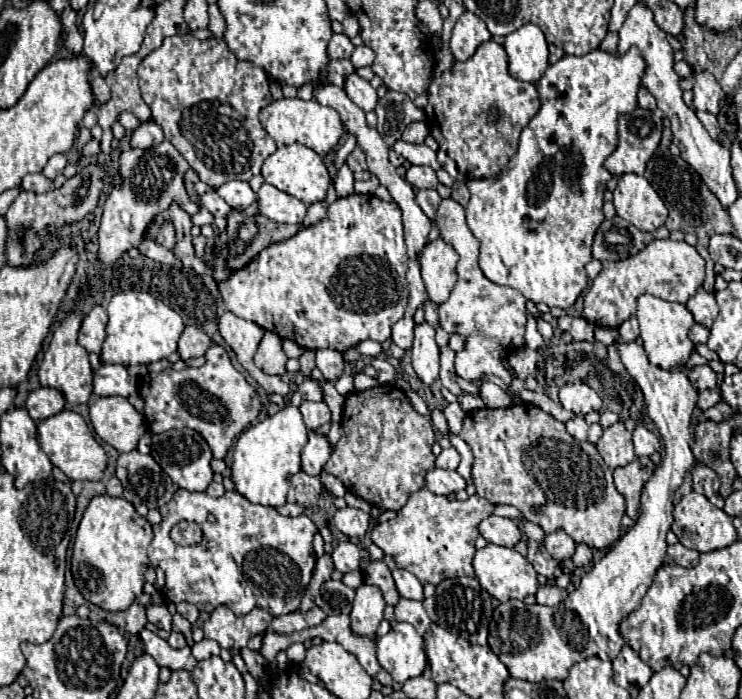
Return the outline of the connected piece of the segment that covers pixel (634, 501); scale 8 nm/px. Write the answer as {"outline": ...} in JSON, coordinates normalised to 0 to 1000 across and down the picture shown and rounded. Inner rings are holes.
{"outline":[[[871,652],[857,655],[846,667],[838,667],[838,670],[827,672],[830,701],[841,710],[841,715],[844,715],[844,735],[852,744],[857,744],[857,738],[860,738],[863,704],[865,704],[868,690],[879,681],[879,675],[881,675],[881,664]]]}

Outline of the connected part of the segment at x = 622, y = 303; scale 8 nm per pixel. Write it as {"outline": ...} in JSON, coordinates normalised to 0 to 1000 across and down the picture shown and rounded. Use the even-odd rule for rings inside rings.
{"outline":[[[881,343],[857,366],[833,375],[814,375],[811,389],[798,401],[787,423],[787,455],[803,466],[833,469],[844,455],[857,449],[857,426],[868,418],[900,432],[925,435],[949,403],[949,369],[922,343]]]}

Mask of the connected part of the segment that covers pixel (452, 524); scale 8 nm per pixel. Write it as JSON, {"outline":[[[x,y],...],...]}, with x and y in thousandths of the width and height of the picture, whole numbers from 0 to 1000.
{"outline":[[[569,698],[553,710],[544,727],[523,747],[501,755],[501,775],[526,793],[536,813],[555,818],[569,835],[593,835],[604,827],[639,824],[639,773],[644,770],[644,750],[666,732],[666,721],[639,707],[631,715],[604,715]]]}

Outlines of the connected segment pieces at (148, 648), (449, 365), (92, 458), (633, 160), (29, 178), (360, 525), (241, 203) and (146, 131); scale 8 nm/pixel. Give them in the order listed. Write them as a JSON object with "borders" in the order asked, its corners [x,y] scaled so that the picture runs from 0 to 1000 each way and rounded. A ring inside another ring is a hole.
{"borders":[[[[194,898],[189,904],[189,916],[194,921],[194,933],[199,933],[216,953],[224,953],[229,959],[259,959],[267,944],[259,938],[256,927],[243,927],[243,930],[235,930],[226,924],[224,916],[218,916],[213,907],[202,904],[199,898]]],[[[604,495],[596,501],[596,512],[593,512],[593,518],[596,518],[596,524],[593,524],[593,546],[596,546],[596,552],[598,552],[598,555],[604,555],[609,564],[620,567],[620,564],[628,564],[628,561],[615,549],[612,509],[615,509],[615,506],[612,506]]],[[[84,587],[62,601],[54,601],[51,624],[54,624],[54,638],[67,655],[67,661],[78,667],[94,687],[135,687],[140,681],[146,652],[140,641],[129,632],[124,615],[105,589]]],[[[857,152],[849,163],[836,166],[836,172],[833,172],[833,209],[814,229],[814,240],[830,252],[838,252],[844,246],[865,249],[871,240],[871,232],[876,229],[876,223],[881,220],[881,215],[889,206],[889,195],[892,195],[892,160],[889,157],[868,157],[868,155]]],[[[35,249],[30,258],[30,272],[46,275],[46,278],[59,278],[70,269],[70,260],[59,249]]],[[[466,724],[450,735],[450,750],[469,770],[488,770],[499,753],[499,738],[482,727]]],[[[313,258],[313,260],[305,260],[299,263],[294,272],[291,272],[313,298],[318,300],[329,300],[334,298],[340,289],[345,289],[345,275],[337,269],[334,260],[326,260],[326,258]]],[[[199,172],[199,175],[191,175],[191,177],[178,189],[175,209],[178,209],[178,212],[205,212],[208,206],[216,206],[218,200],[221,200],[218,183],[216,183],[208,172]]]]}

